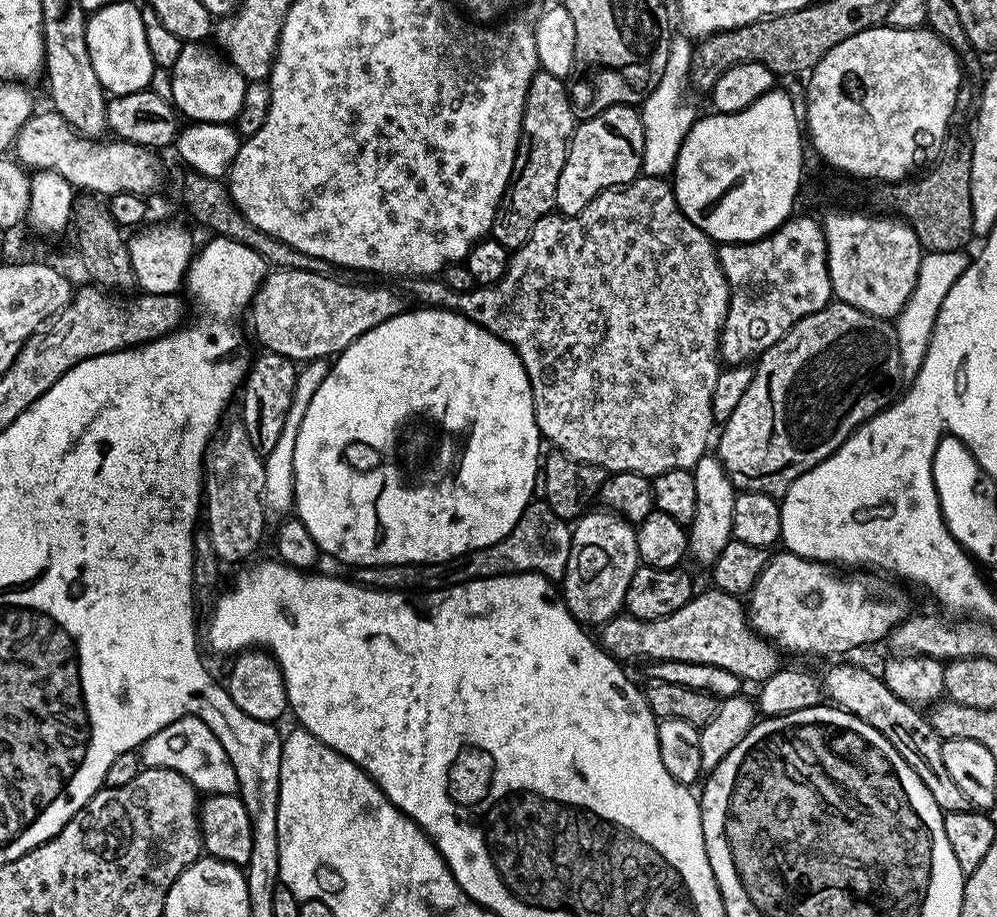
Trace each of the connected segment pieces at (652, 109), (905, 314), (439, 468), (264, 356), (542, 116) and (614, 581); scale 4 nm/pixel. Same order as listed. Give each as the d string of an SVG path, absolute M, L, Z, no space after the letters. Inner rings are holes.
M678 32L669 39L667 48L666 67L662 77L655 86L643 97L640 104L640 121L643 124L644 146L643 166L641 171L646 176L667 177L677 162L678 150L685 140L686 134L695 124L698 111L690 102L691 76L689 74L692 61L693 41Z
M961 249L954 251L936 251L923 253L920 258L918 281L907 299L906 306L894 318L896 337L899 344L901 371L908 376L915 375L925 360L929 346L930 334L933 333L937 311L941 308L942 299L949 293L951 286L968 268L969 255Z
M420 306L415 309L417 312L405 310L399 312L394 318L374 326L374 330L366 330L366 334L359 336L350 346L346 346L344 352L339 353L331 361L326 378L318 390L314 390L314 398L310 398L310 406L306 406L306 414L302 418L302 426L298 426L298 438L294 442L294 490L296 498L294 501L295 515L304 523L306 530L310 530L310 538L320 547L321 553L325 557L333 556L336 560L341 560L344 564L352 564L356 568L369 568L370 566L382 566L383 564L433 564L434 562L446 562L452 560L455 556L466 554L470 550L478 550L506 538L510 530L522 518L522 514L528 509L528 505L533 503L534 496L532 491L538 488L538 473L542 468L542 437L538 426L536 425L536 415L534 414L534 402L532 401L532 391L526 370L520 361L520 355L516 349L510 347L505 340L500 340L496 336L487 334L476 334L480 336L464 336L466 321L459 312L449 312L443 308L434 308L431 306Z
M267 350L259 354L261 356L257 360L255 357L251 361L248 374L244 377L242 395L239 397L239 419L254 450L258 450L258 454L265 457L270 454L270 450L274 450L278 437L282 435L282 426L286 426L286 414L290 414L290 402L294 402L298 364L282 354Z
M537 70L528 86L510 187L496 208L490 233L507 250L522 247L534 230L534 222L556 208L558 174L562 174L572 129L578 123L577 117L572 117L574 104L564 84L561 77Z
M611 510L592 511L585 511L572 528L570 562L566 562L562 581L562 602L581 624L602 626L624 608L630 578L634 578L641 563L635 527Z

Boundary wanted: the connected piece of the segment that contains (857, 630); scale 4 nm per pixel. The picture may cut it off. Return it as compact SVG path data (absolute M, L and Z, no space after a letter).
M780 550L752 583L752 591L746 597L748 623L785 653L836 656L879 640L881 643L894 626L908 619L908 596L887 575L872 570L848 570L845 576L836 572L835 567Z

